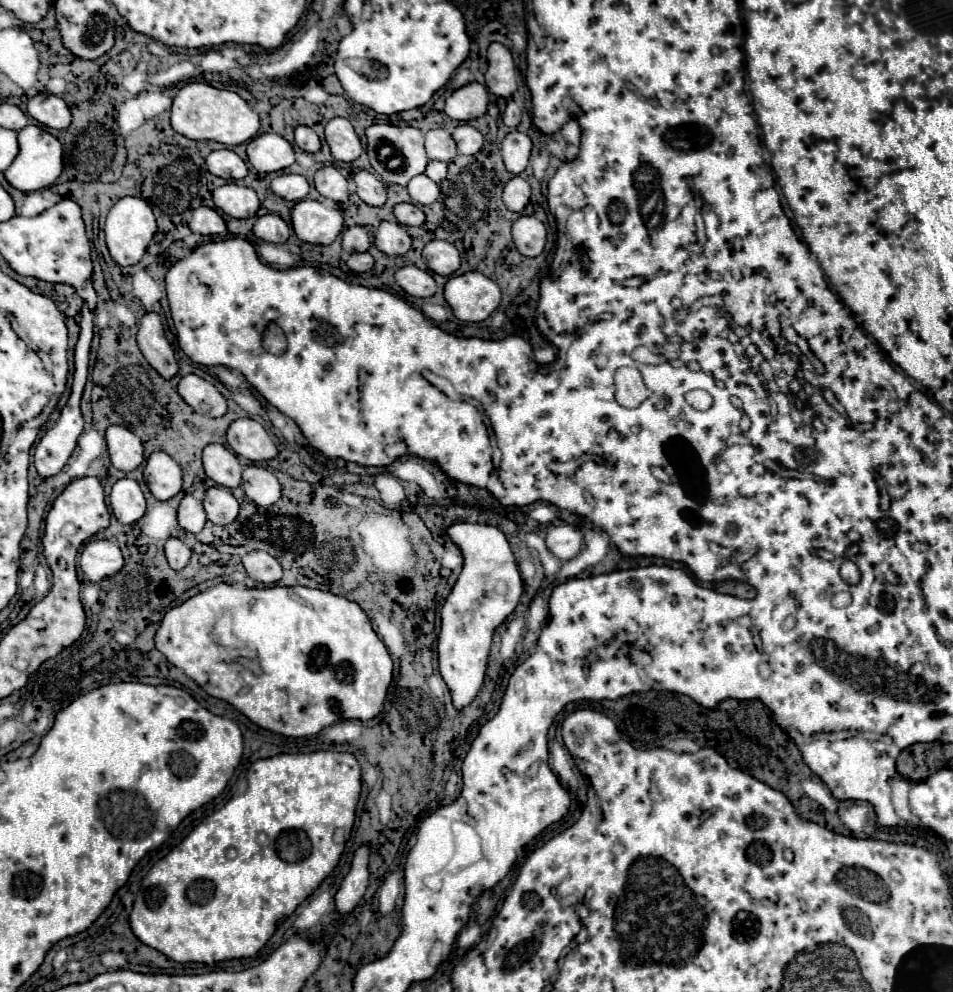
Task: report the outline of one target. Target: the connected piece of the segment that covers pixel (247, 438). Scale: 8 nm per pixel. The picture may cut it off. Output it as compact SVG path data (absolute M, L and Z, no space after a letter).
M252 419L232 421L226 433L226 439L236 455L242 455L254 463L270 461L278 453L266 429Z

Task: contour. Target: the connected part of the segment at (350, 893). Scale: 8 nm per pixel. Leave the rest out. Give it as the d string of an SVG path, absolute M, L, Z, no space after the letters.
M362 845L354 851L350 873L344 877L336 893L336 911L340 913L340 917L346 917L348 913L352 913L366 893L368 879L370 879L368 859L370 859L370 845Z

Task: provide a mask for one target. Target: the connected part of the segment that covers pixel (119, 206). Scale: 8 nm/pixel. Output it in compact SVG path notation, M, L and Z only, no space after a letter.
M122 197L110 209L110 213L106 217L106 223L104 223L104 233L106 233L106 245L108 245L108 251L110 251L110 257L118 265L124 265L124 267L126 265L136 265L144 257L146 247L156 233L156 219L154 219L154 213L144 199Z

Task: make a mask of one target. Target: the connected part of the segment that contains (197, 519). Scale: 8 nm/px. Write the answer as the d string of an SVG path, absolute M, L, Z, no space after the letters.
M184 495L184 499L180 501L180 507L178 507L178 523L188 533L194 533L194 535L200 533L206 523L206 513L204 513L202 501L194 499L192 495Z

